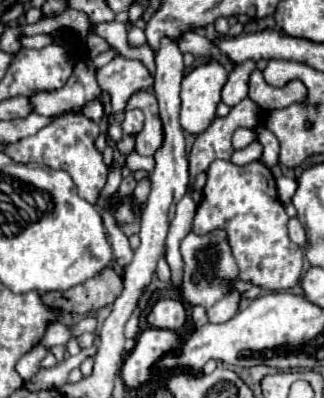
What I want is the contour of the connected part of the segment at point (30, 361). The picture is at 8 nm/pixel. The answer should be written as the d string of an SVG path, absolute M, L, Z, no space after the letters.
M43 344L35 346L33 350L29 350L29 354L25 354L25 356L21 358L21 362L17 362L17 372L19 372L19 376L21 376L23 380L31 380L31 378L39 372L39 368L41 368L41 358L45 358L47 352L49 352L49 348L45 348Z

